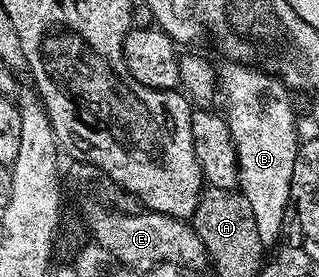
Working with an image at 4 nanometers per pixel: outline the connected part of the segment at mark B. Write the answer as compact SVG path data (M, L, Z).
M226 62L220 68L220 96L226 99L224 115L238 155L241 194L248 198L248 206L252 206L252 214L256 214L260 242L263 246L274 246L281 241L286 227L292 166L300 143L300 116L294 113L291 89L269 71L261 71L242 62Z

